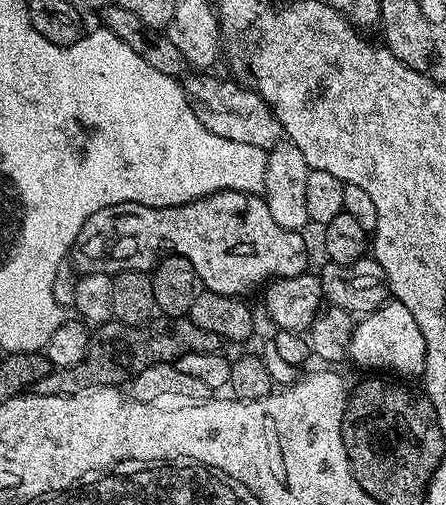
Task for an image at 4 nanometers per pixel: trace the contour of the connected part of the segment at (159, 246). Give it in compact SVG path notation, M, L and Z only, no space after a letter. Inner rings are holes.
M216 191L214 195L205 195L202 199L192 199L189 203L184 203L183 205L179 205L178 207L148 207L147 205L143 205L142 203L116 203L115 205L111 205L110 207L104 207L103 209L99 209L95 213L91 213L91 217L85 224L83 225L83 229L79 229L79 237L73 243L73 250L71 252L71 263L73 259L73 263L78 267L78 272L90 275L91 273L99 273L100 271L104 273L104 275L116 275L118 271L144 271L146 273L152 272L153 268L157 266L157 260L159 258L159 253L164 252L168 249L174 255L185 255L187 257L187 261L191 261L191 265L195 265L195 273L201 278L202 288L206 291L214 291L215 293L219 293L220 295L235 295L238 297L244 296L246 293L244 291L249 291L252 287L260 288L262 285L268 284L270 281L279 278L286 279L287 277L291 277L292 275L300 275L302 272L306 270L305 267L305 238L306 236L299 231L288 231L287 229L283 229L280 227L275 221L275 217L271 217L271 209L267 209L267 205L265 204L264 198L260 194L256 195L248 195L245 191Z

